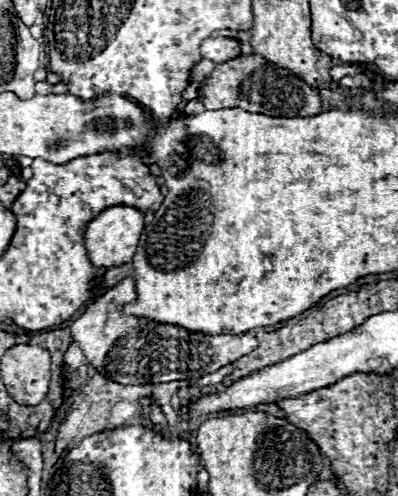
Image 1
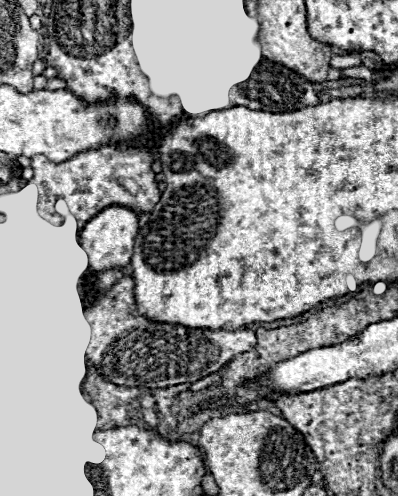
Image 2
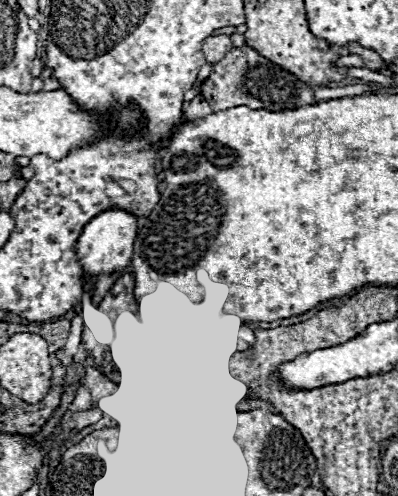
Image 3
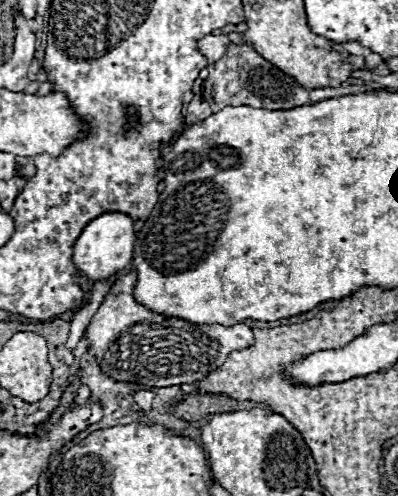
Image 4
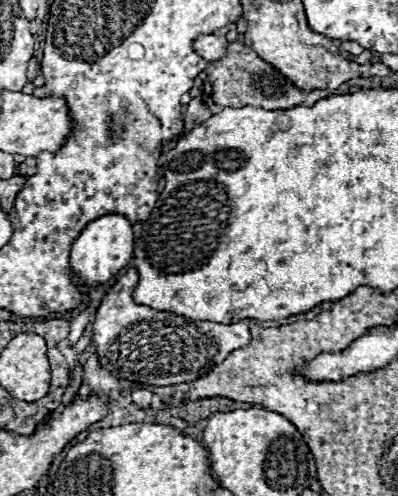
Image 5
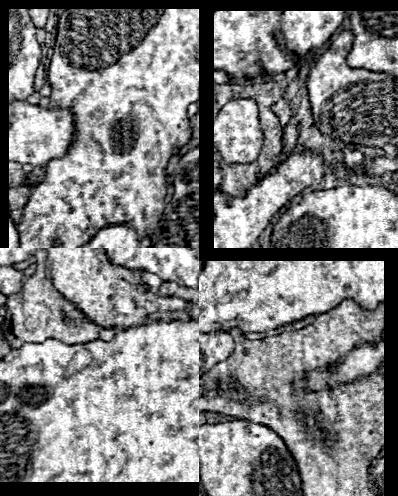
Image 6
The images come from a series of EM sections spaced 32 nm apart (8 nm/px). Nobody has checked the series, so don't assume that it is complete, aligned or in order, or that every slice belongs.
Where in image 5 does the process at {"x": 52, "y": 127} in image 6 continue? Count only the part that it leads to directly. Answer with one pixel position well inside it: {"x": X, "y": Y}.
{"x": 4, "y": 120}

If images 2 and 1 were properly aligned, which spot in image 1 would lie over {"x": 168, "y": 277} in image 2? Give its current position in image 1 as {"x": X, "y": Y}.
{"x": 169, "y": 276}

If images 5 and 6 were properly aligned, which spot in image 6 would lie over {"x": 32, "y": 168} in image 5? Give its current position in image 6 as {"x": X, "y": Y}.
{"x": 41, "y": 177}

